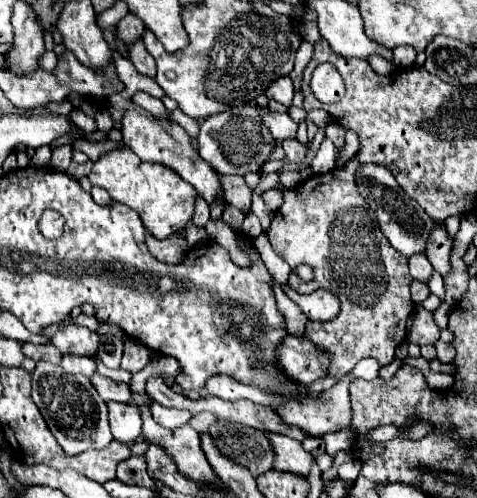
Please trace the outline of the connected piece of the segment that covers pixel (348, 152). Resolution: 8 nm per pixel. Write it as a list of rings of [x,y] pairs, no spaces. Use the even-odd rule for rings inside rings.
[[[347,130],[345,136],[345,156],[353,156],[359,150],[359,136],[353,130]]]

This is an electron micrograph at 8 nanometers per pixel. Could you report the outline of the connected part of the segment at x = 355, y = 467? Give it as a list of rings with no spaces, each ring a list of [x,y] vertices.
[[[358,459],[349,460],[342,465],[340,465],[338,470],[338,475],[341,479],[347,482],[353,482],[356,480],[359,471],[361,469],[362,463]]]

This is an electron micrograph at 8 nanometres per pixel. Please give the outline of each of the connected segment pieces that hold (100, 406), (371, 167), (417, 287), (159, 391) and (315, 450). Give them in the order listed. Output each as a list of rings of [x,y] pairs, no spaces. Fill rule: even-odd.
[[[37,362],[31,378],[31,396],[49,430],[67,454],[75,456],[89,448],[103,450],[113,440],[107,420],[107,404],[101,400],[89,378],[65,374],[61,366],[55,366],[51,362]]]
[[[361,164],[357,168],[355,178],[357,178],[357,190],[361,192],[361,196],[367,200],[367,204],[375,212],[379,228],[387,236],[391,246],[405,256],[411,256],[415,252],[423,252],[427,238],[429,238],[435,224],[427,216],[427,212],[411,196],[407,196],[403,192],[403,188],[397,184],[393,172],[385,166],[377,166],[377,164]]]
[[[413,280],[413,282],[411,282],[411,296],[413,296],[413,302],[419,304],[419,302],[423,302],[423,300],[429,296],[429,288],[427,288],[423,282]]]
[[[149,376],[147,378],[147,382],[145,382],[145,390],[147,390],[147,394],[151,396],[151,400],[155,400],[157,404],[161,404],[161,406],[167,406],[167,404],[171,404],[171,388],[163,382],[163,378],[159,378],[159,376]]]
[[[309,437],[301,441],[302,446],[314,457],[325,453],[325,443],[320,437]]]

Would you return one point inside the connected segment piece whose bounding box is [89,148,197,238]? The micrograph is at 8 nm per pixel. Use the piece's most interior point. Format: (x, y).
(165, 202)

